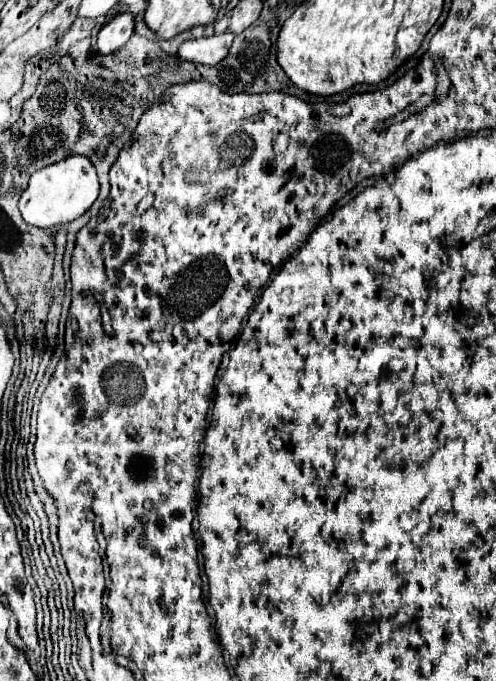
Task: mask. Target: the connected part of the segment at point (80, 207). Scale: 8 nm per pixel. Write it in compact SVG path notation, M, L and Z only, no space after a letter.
M70 155L58 163L42 167L30 175L28 187L18 201L18 209L28 225L34 227L56 227L70 223L84 215L98 197L96 169L84 155Z

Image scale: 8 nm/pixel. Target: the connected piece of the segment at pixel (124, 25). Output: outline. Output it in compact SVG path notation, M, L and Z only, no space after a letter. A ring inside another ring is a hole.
M118 13L108 23L102 25L96 43L102 53L112 53L120 49L134 33L134 15L132 13Z

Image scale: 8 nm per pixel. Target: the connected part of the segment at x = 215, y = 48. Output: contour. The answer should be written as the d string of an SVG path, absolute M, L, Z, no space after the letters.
M214 33L210 37L190 39L178 47L178 57L202 65L218 65L226 57L232 39L232 33Z

